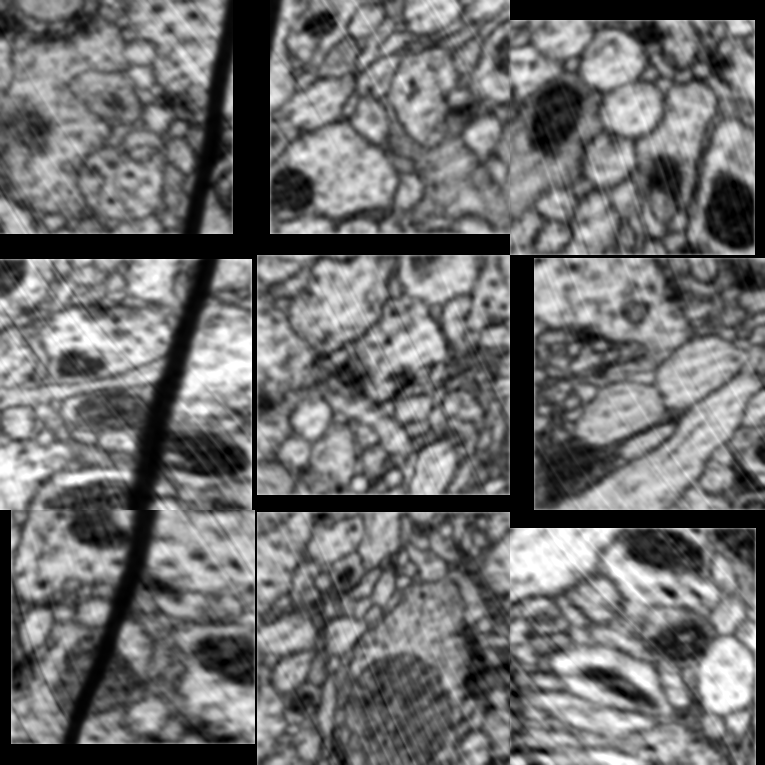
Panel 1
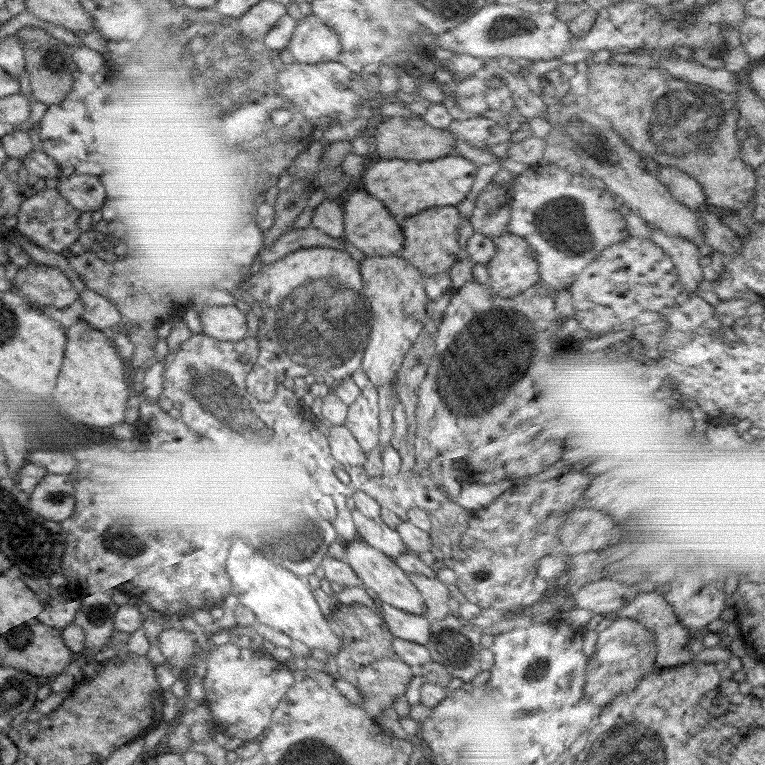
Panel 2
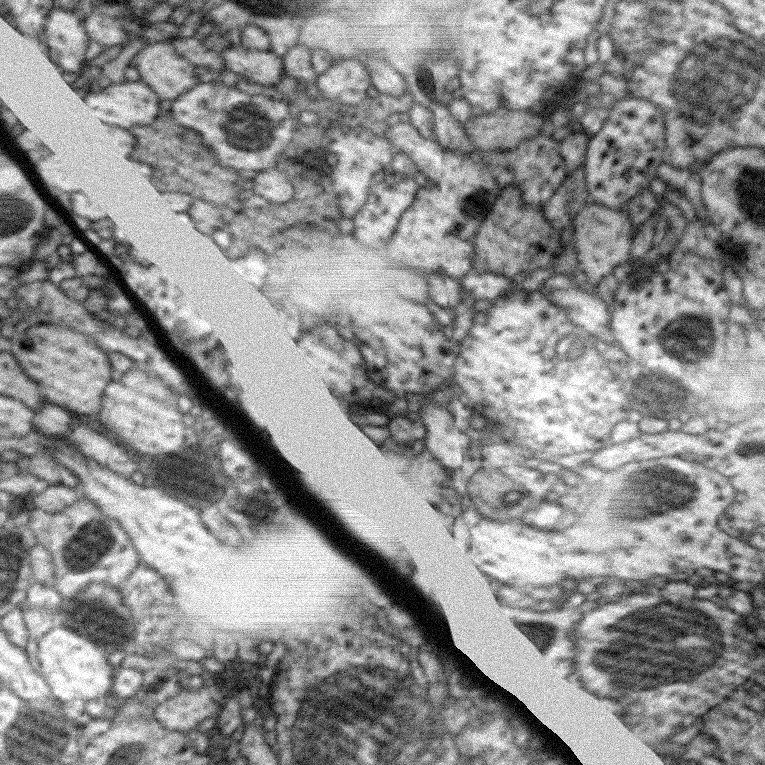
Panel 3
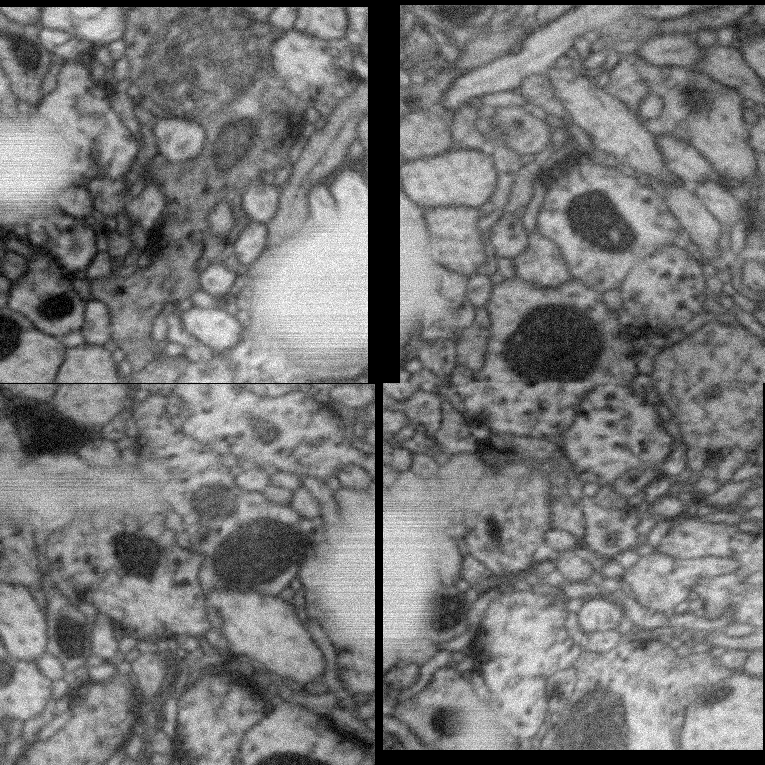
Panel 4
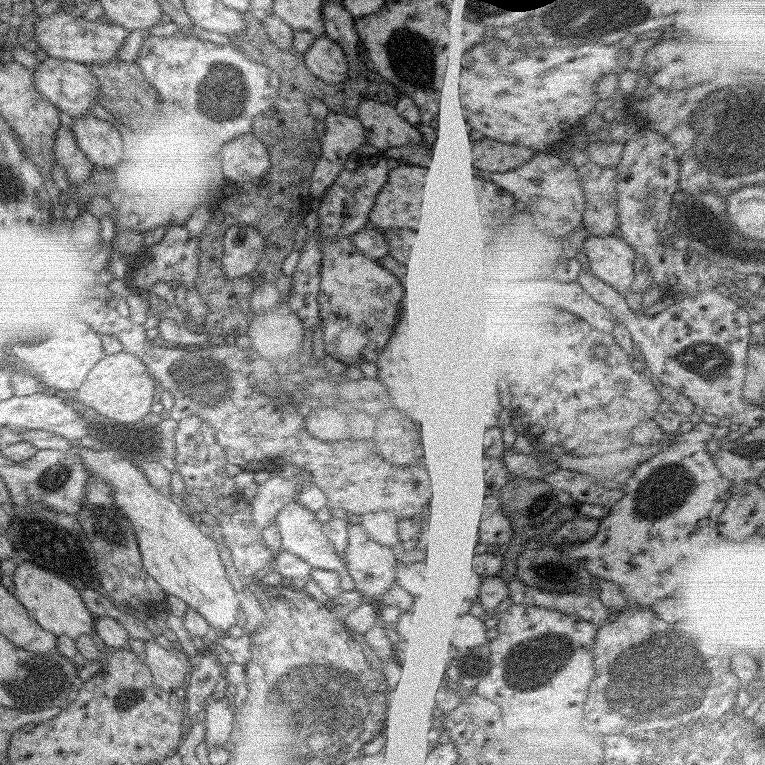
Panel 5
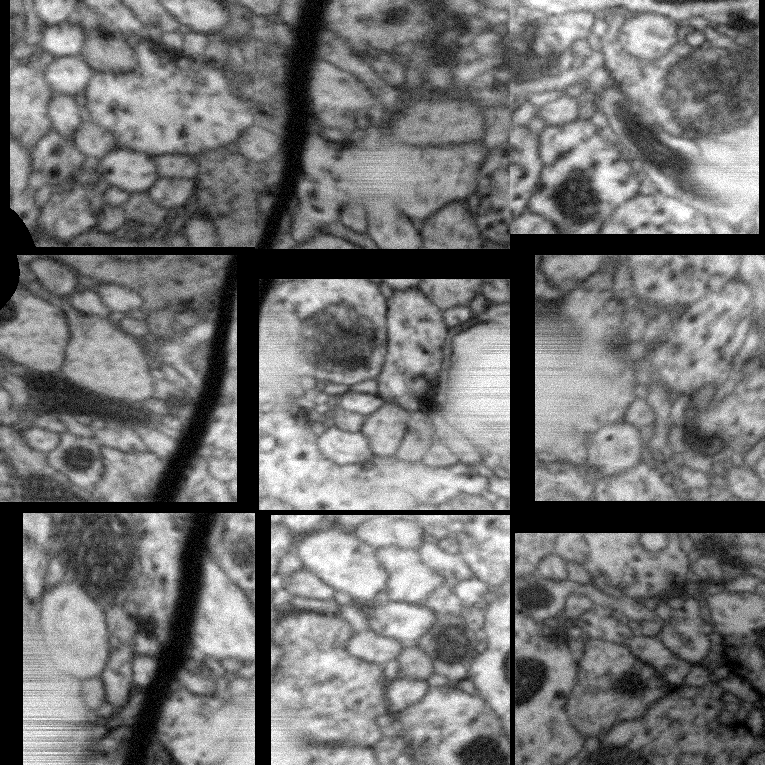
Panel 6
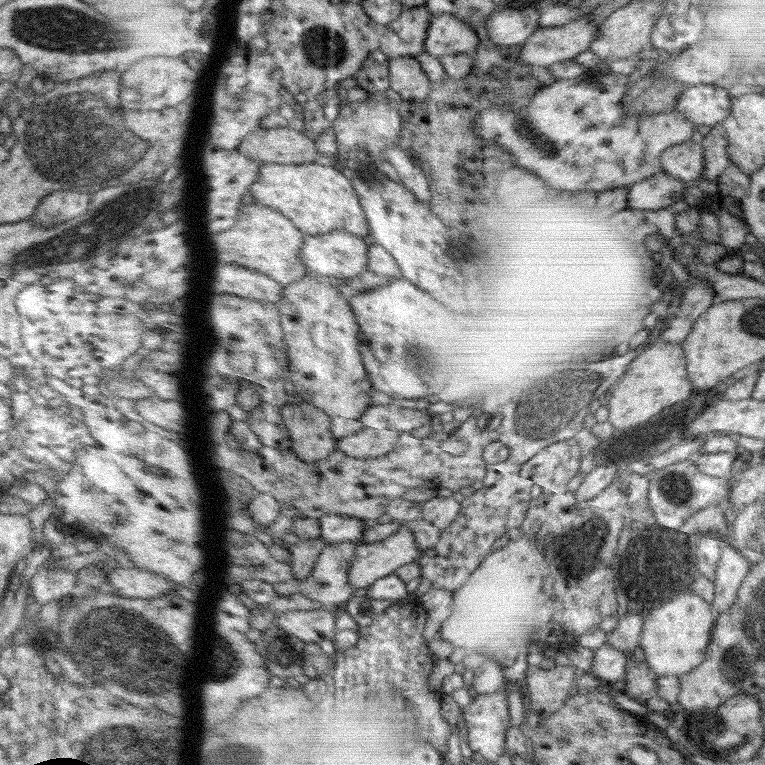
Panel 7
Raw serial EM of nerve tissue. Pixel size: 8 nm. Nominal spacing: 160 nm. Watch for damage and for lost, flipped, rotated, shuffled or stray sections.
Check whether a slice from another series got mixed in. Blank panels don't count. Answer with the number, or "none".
none

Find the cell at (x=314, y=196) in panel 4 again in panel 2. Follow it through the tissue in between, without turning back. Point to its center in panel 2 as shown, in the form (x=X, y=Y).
(x=329, y=217)

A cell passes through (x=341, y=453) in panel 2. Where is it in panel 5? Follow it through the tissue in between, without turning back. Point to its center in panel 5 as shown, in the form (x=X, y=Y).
(x=327, y=425)

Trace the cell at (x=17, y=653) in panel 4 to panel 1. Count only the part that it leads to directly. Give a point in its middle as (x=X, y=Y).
(x=726, y=680)

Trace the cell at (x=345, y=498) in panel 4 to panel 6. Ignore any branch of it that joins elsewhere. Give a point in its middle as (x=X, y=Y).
(x=383, y=532)

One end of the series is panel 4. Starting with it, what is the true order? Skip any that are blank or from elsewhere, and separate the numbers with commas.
4, 2, 6, 7, 5, 3, 1

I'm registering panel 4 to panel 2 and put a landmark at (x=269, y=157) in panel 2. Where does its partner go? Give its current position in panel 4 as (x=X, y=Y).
(x=276, y=146)

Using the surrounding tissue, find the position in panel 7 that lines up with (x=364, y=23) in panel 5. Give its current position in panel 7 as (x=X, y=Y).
(x=365, y=32)

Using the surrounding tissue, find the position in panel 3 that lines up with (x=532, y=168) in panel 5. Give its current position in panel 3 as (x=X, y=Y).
(x=512, y=138)

